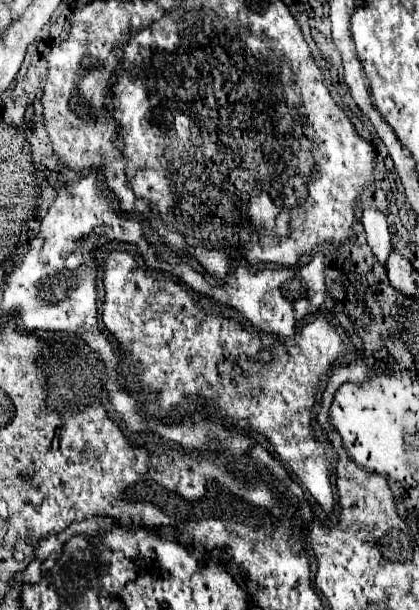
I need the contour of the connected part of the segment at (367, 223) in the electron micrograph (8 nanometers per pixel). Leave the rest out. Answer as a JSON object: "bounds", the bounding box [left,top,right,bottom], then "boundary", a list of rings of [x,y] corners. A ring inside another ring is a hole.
{"bounds":[363,209,393,267],"boundary":[[[365,209],[365,213],[363,213],[363,227],[365,227],[367,243],[369,243],[371,251],[373,251],[373,255],[385,267],[387,257],[389,257],[391,247],[393,247],[385,215],[379,213],[379,211],[375,211],[375,209]]]}

